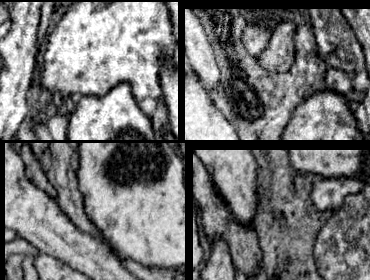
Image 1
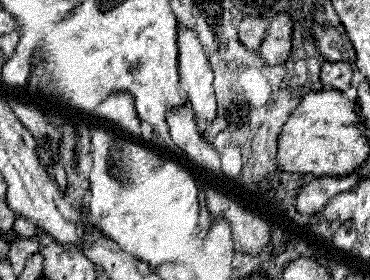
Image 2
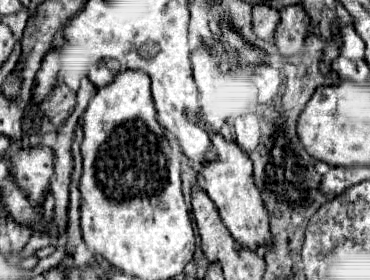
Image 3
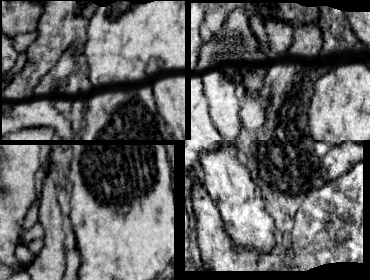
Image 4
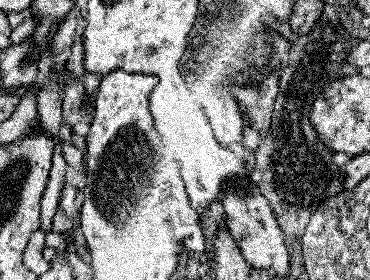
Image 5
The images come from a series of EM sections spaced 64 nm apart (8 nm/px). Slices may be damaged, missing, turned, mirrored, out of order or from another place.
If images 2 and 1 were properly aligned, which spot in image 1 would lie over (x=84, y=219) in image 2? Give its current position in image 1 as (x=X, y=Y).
(x=79, y=232)

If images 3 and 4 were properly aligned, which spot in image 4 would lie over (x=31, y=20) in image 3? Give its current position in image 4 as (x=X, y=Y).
(x=35, y=44)

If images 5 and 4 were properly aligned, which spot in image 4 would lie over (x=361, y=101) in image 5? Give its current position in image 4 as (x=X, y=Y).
(x=362, y=92)

